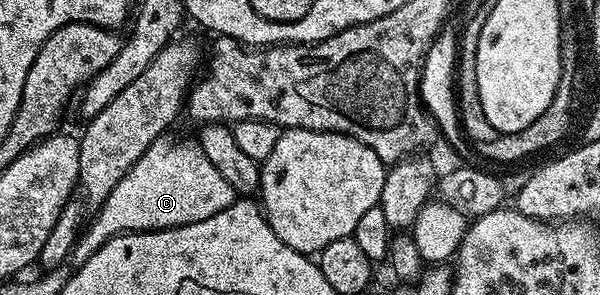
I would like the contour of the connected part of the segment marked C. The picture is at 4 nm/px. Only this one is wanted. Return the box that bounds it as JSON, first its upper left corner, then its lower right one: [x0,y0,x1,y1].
[68,134,237,265]

